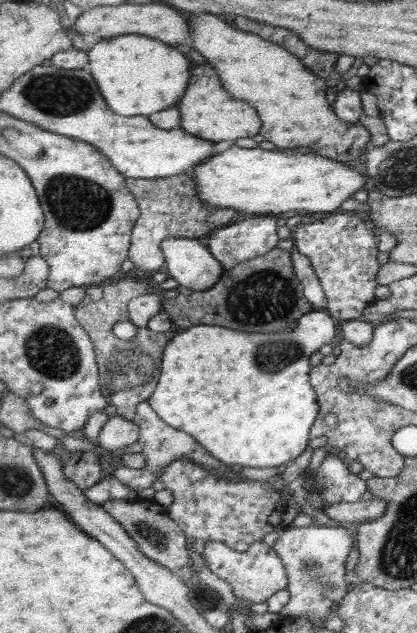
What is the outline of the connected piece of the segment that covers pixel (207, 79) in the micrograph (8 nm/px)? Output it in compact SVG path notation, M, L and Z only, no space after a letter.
M196 62L189 86L191 88L187 88L187 96L183 96L183 100L177 105L181 111L180 128L187 130L187 133L214 144L220 141L236 141L237 138L252 138L261 132L255 109L247 106L246 101L231 97L209 63Z

